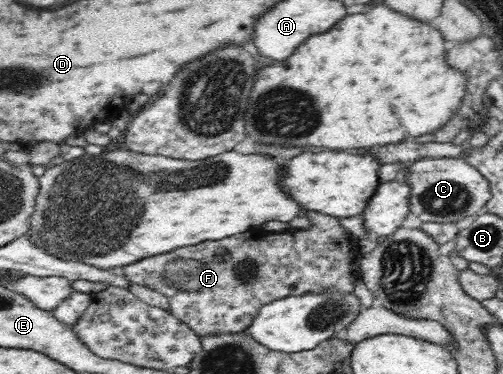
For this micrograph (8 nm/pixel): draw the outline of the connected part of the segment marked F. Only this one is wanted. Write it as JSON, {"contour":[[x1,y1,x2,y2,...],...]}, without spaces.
{"contour":[[306,211,305,216,310,224,302,230,290,227,283,233,266,233,252,229,220,241,197,243,168,253,153,255,124,266,120,271,131,283,148,286,167,296,169,310,198,335,242,333,252,323,260,308,267,303,304,294,352,294,355,289,354,283,362,280,359,269,362,251,359,241,342,226,341,218,317,211]]}

